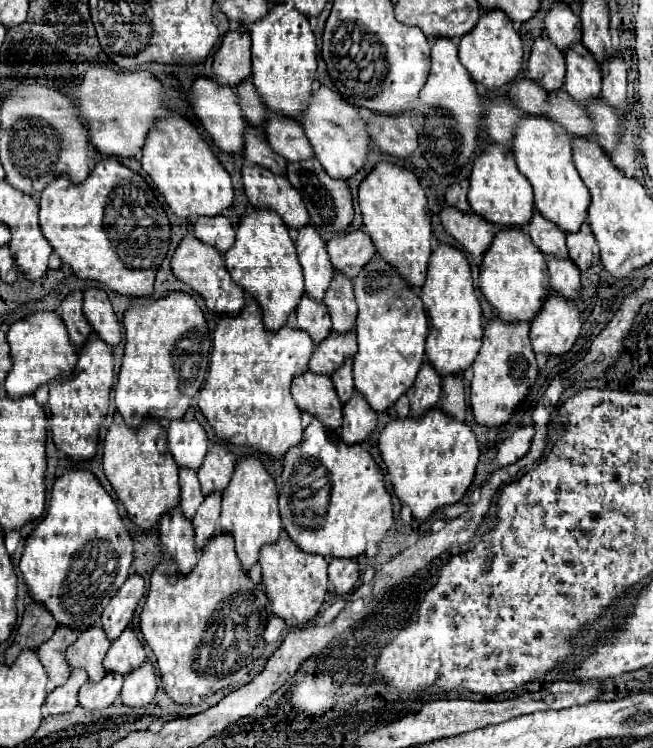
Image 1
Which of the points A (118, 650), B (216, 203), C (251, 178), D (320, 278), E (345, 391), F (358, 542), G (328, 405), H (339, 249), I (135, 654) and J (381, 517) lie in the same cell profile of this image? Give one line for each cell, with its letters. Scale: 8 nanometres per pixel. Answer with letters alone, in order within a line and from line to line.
A I
B
C
D
E
F J
G
H

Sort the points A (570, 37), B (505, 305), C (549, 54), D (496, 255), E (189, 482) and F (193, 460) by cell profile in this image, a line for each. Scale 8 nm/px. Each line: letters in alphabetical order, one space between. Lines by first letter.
A
B D
C
E
F

